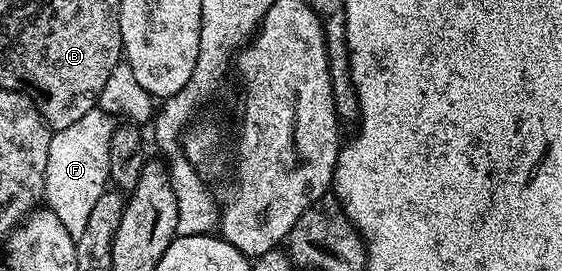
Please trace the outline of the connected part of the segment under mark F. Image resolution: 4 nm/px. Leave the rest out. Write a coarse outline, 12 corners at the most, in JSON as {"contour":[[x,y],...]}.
{"contour":[[114,115],[50,135],[44,202],[75,240],[110,182]]}

